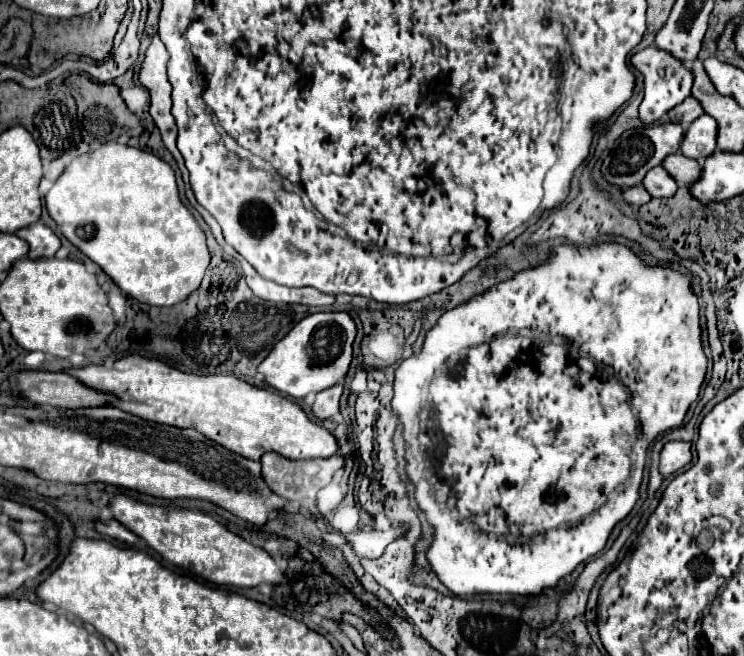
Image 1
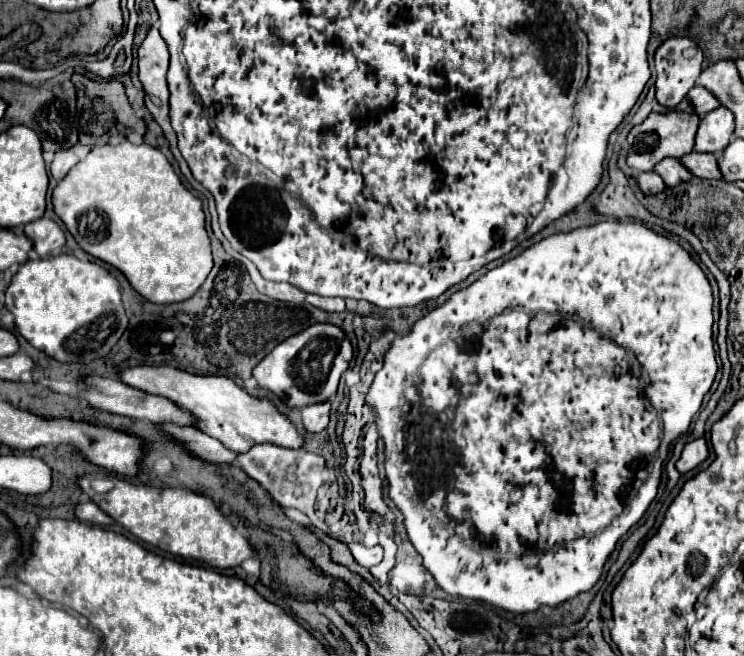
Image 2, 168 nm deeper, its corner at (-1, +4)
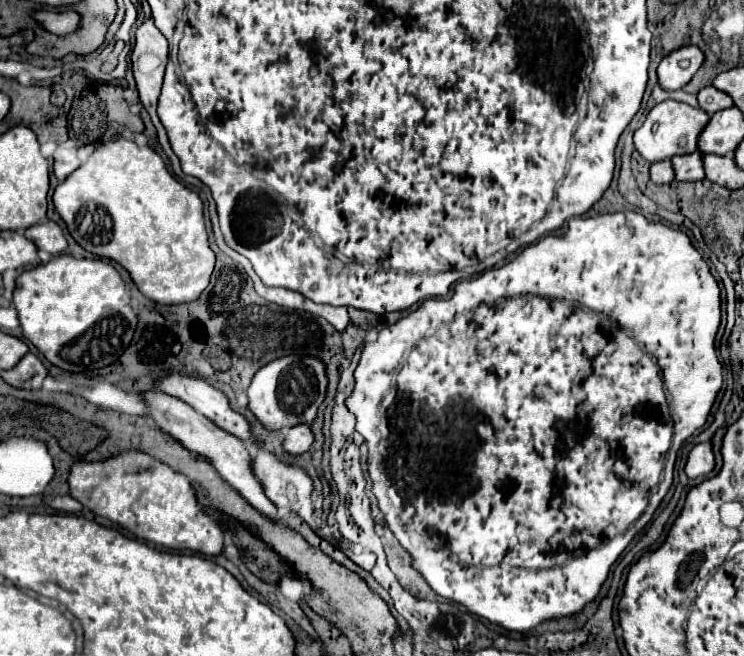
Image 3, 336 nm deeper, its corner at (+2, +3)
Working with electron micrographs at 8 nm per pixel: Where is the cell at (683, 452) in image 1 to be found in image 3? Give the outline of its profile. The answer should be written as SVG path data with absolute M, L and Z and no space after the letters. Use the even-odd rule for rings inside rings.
M699 443L689 453L689 459L687 459L687 465L685 465L685 473L691 479L695 479L695 477L701 477L701 475L709 475L713 469L715 469L715 455L713 455L711 443Z

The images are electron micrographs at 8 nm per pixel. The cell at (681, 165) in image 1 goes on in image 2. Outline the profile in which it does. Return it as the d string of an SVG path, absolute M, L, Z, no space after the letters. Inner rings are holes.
M690 152L690 154L682 156L680 162L692 172L692 176L698 176L698 178L720 178L714 154Z

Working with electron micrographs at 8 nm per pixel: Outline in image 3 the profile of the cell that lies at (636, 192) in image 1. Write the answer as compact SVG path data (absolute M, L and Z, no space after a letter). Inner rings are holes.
M669 159L651 165L651 181L653 183L663 185L663 183L671 183L673 179L675 179L675 171L673 171L673 165Z

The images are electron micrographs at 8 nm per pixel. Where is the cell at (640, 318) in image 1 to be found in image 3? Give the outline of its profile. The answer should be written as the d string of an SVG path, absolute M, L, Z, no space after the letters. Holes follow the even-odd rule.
M635 211L575 217L563 235L549 235L525 247L503 267L493 267L477 279L457 283L453 297L423 303L417 311L379 331L375 341L365 343L353 373L355 387L345 399L345 407L357 417L355 429L365 437L369 449L367 469L379 509L395 539L409 551L413 569L423 575L437 595L465 605L469 613L485 617L507 631L519 633L549 619L577 615L599 595L611 565L653 519L655 509L673 483L677 451L687 437L707 423L717 393L723 387L723 365L715 353L715 337L721 323L719 295L719 285L709 273L707 261L683 231L649 221ZM433 365L437 365L437 373L449 373L449 381L445 377L437 381ZM569 377L581 377L581 381L569 381ZM451 433L465 433L465 437L451 437ZM445 449L451 453L449 459L445 459ZM459 449L475 449L473 463L465 457L459 463Z

